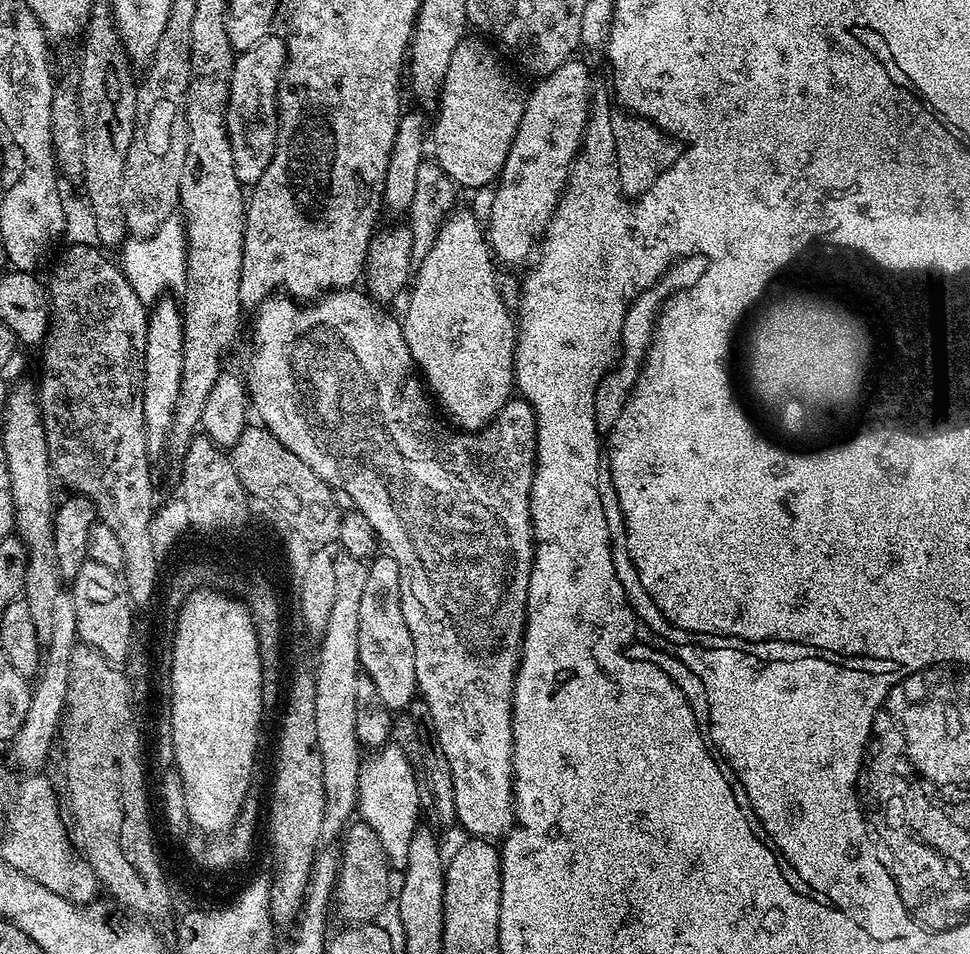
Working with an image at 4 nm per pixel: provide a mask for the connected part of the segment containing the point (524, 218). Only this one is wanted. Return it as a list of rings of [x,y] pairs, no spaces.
[[[569,58],[558,70],[543,77],[533,92],[531,89],[527,93],[518,134],[514,134],[510,154],[506,154],[506,162],[495,181],[486,232],[495,257],[505,260],[508,263],[505,265],[516,266],[512,264],[520,264],[528,255],[533,255],[560,193],[568,183],[568,170],[580,150],[580,143],[584,141],[592,76],[587,66],[576,59]]]

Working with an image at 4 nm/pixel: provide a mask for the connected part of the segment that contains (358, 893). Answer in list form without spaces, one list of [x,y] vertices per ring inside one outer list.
[[[357,819],[343,829],[344,853],[338,856],[338,873],[334,889],[334,900],[340,903],[340,912],[348,922],[364,922],[376,918],[384,899],[391,897],[394,886],[389,881],[390,861],[386,850],[382,848],[382,841],[367,820]]]

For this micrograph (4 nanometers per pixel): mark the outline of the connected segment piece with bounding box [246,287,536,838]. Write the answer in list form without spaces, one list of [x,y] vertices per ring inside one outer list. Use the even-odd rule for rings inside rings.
[[[355,287],[327,291],[319,298],[313,299],[303,306],[287,294],[273,294],[267,296],[261,304],[256,305],[254,309],[254,315],[256,315],[256,317],[252,320],[252,353],[248,356],[248,376],[246,375],[250,404],[254,409],[255,415],[256,412],[260,415],[258,420],[261,425],[268,428],[274,437],[278,438],[288,450],[292,450],[294,454],[302,458],[302,461],[306,462],[306,465],[310,466],[315,474],[320,475],[324,481],[335,486],[341,493],[344,491],[345,494],[356,503],[353,504],[355,511],[360,512],[368,519],[370,526],[376,531],[377,537],[382,541],[383,547],[384,544],[388,547],[385,548],[387,555],[394,557],[398,562],[398,566],[400,567],[402,614],[403,617],[406,618],[406,626],[410,626],[410,638],[414,642],[414,674],[416,675],[416,687],[419,695],[426,702],[426,706],[430,706],[432,727],[436,730],[435,743],[438,745],[438,750],[442,754],[446,754],[446,762],[450,762],[450,774],[454,782],[456,819],[459,827],[462,826],[468,831],[467,835],[469,837],[496,838],[492,836],[497,836],[497,838],[500,838],[503,837],[514,824],[514,801],[512,798],[512,691],[514,690],[514,682],[516,681],[516,671],[520,665],[520,643],[524,640],[524,620],[528,616],[528,582],[530,580],[530,570],[532,569],[532,550],[534,547],[534,541],[532,539],[532,519],[530,518],[530,490],[532,489],[532,479],[536,476],[536,415],[528,400],[513,398],[504,403],[504,408],[494,417],[492,423],[485,424],[482,430],[457,430],[455,427],[449,426],[438,415],[437,409],[434,407],[433,397],[426,391],[426,385],[416,367],[414,358],[410,354],[410,346],[406,346],[403,323],[401,323],[397,317],[395,320],[395,318],[384,309],[387,307],[381,306],[377,301],[373,300],[372,297],[368,295],[367,291],[356,291],[357,289]]]

